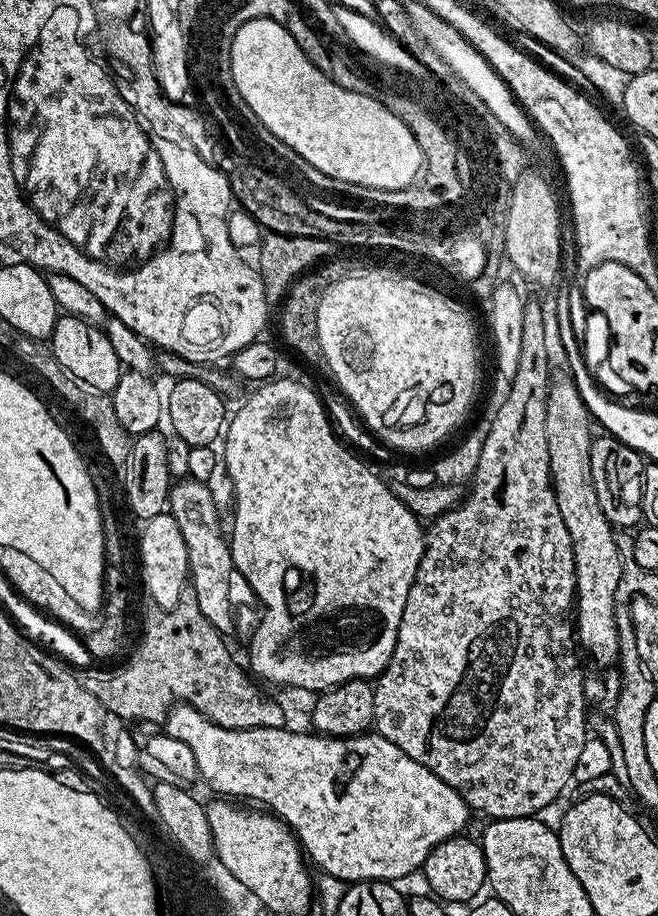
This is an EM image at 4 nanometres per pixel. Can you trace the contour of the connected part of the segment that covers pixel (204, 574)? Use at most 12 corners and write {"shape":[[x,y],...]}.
{"shape":[[177,479],[167,511],[186,542],[190,586],[216,632],[255,605],[208,484]]}

